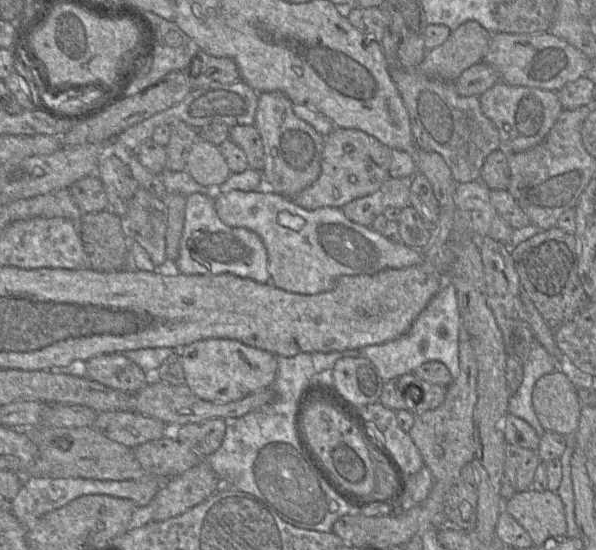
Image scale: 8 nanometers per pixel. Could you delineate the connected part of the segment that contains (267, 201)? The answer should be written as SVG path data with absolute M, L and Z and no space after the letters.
M270 189L255 191L232 190L216 194L214 207L221 221L230 227L243 227L255 232L264 243L267 251L267 270L271 283L288 292L314 295L332 289L336 279L343 275L375 274L385 269L400 269L419 265L424 261L425 251L393 242L383 234L348 219L341 208L321 207L306 210L292 198Z

